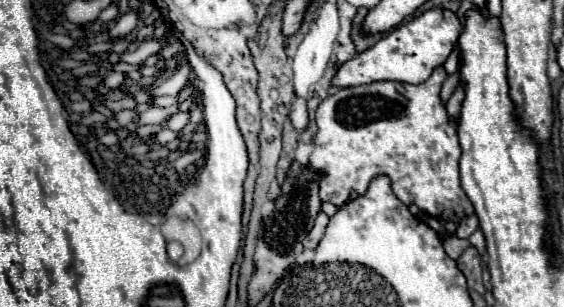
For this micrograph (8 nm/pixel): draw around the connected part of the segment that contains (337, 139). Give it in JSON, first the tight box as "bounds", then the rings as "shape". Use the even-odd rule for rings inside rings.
{"bounds":[308,67,474,221],"shape":[[[438,67],[430,75],[430,79],[420,85],[408,85],[400,81],[376,81],[358,87],[334,89],[334,93],[328,95],[316,111],[318,131],[312,141],[314,151],[308,163],[308,169],[320,175],[320,199],[342,205],[352,191],[362,195],[368,189],[372,177],[384,173],[390,177],[398,199],[406,205],[416,203],[426,213],[444,221],[460,221],[462,217],[472,215],[474,207],[460,187],[456,123],[450,121],[446,107],[440,101],[440,87],[444,79],[446,71],[444,67]]]}

